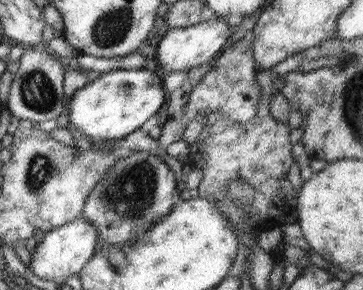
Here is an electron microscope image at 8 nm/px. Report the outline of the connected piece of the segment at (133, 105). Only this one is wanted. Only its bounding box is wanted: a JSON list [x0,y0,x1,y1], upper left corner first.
[69,68,167,145]

